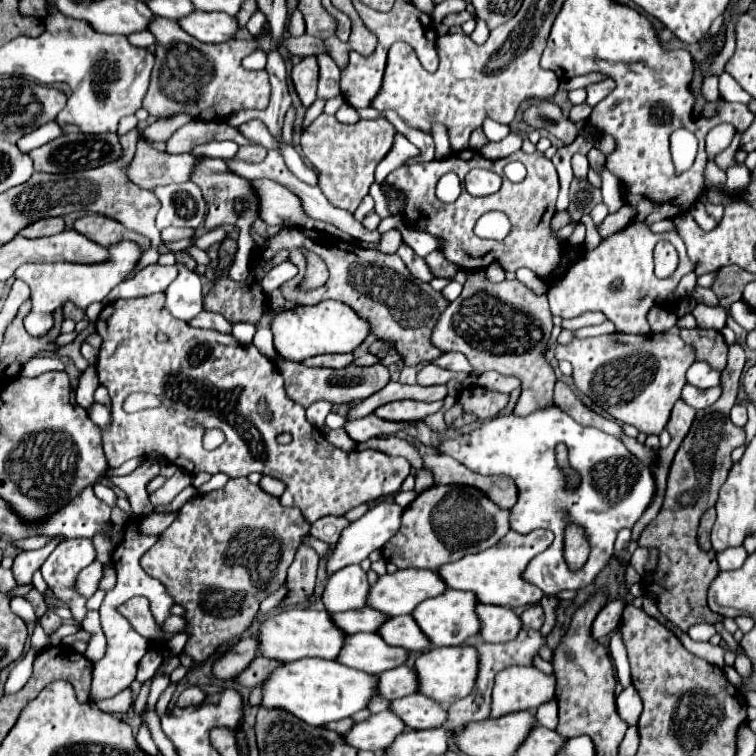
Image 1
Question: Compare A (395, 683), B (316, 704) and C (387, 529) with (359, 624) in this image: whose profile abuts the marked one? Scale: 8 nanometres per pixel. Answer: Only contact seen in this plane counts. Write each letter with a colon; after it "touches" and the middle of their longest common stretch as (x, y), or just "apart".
A: apart
B: apart
C: apart

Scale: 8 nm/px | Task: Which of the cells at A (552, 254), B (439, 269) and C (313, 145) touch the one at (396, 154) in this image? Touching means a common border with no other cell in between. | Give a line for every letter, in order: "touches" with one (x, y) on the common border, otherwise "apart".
A: touches (391, 171)
B: apart
C: touches (385, 156)

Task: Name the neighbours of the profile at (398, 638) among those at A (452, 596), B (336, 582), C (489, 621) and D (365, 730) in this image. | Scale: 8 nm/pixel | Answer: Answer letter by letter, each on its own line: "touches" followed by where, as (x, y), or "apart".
A: touches (421, 630)
B: apart
C: apart
D: apart

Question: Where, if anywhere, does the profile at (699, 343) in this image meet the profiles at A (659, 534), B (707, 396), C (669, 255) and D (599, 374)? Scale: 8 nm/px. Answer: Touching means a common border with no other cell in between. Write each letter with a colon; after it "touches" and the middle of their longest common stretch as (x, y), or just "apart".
A: touches (726, 357)
B: apart
C: apart
D: touches (688, 345)

